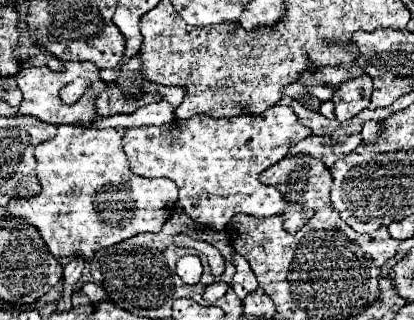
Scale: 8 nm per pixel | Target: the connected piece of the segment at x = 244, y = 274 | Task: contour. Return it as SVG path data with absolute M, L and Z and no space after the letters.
M232 254L232 264L236 266L236 272L234 272L234 280L232 280L232 288L236 290L238 298L244 298L250 290L256 290L258 288L258 282L248 266L248 262L240 256L240 254Z

